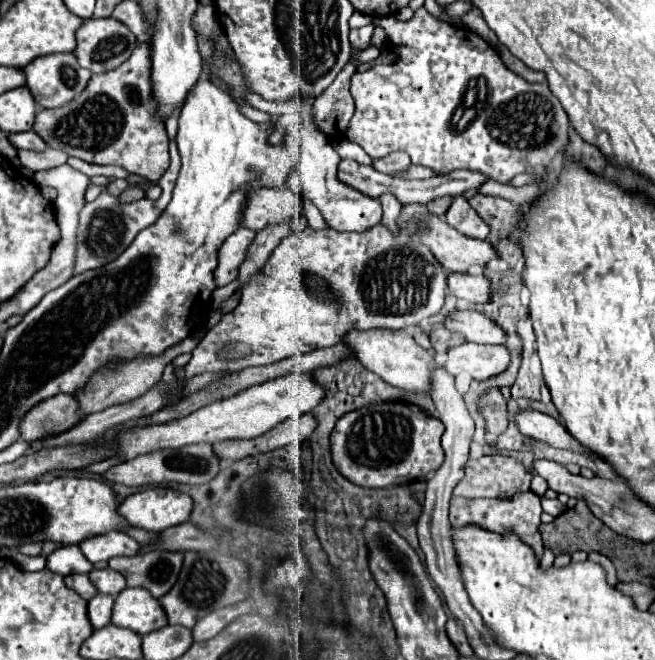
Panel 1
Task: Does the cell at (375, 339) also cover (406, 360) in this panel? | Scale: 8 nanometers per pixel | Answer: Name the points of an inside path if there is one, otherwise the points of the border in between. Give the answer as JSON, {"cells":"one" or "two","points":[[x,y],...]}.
{"cells":"one","points":[[389,349]]}

